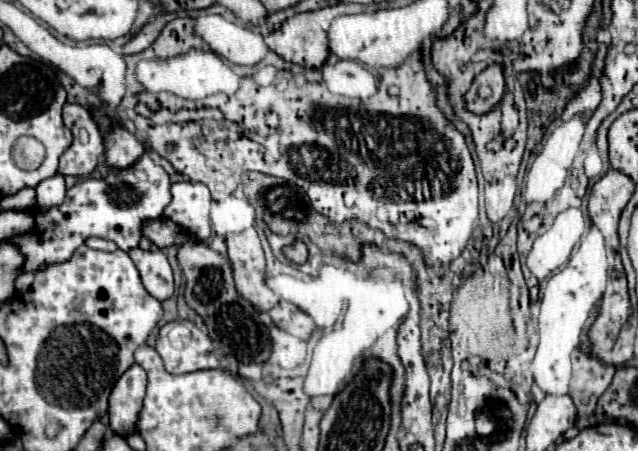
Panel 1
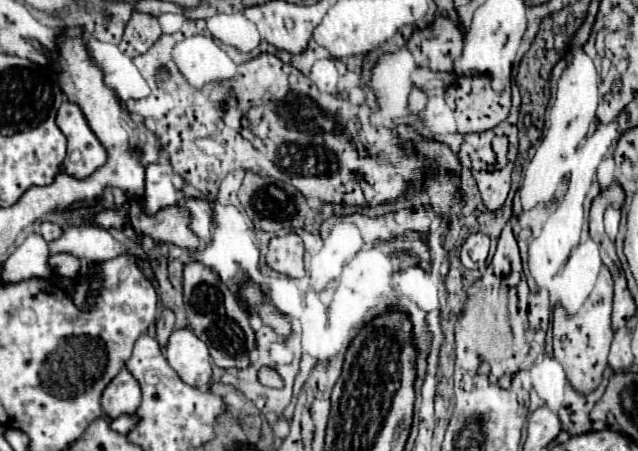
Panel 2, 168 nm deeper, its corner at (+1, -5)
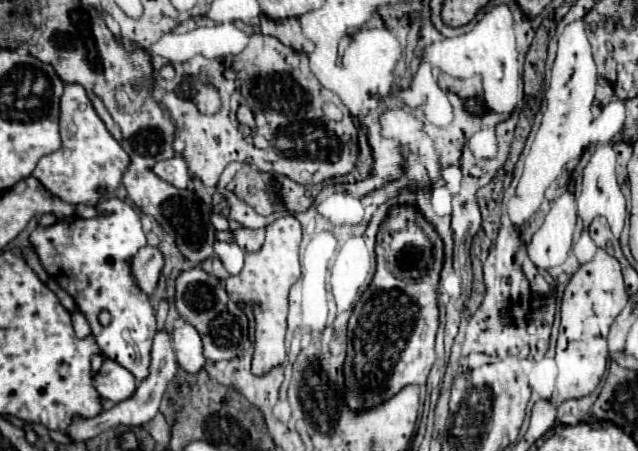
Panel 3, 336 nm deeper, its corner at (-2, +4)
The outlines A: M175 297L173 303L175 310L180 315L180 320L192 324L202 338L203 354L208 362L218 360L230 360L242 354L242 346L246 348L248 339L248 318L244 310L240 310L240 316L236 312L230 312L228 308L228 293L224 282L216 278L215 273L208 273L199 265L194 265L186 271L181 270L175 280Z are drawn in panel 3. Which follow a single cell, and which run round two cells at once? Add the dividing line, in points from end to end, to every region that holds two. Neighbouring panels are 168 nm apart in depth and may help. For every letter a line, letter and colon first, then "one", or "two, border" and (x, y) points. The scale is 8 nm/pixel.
A: one

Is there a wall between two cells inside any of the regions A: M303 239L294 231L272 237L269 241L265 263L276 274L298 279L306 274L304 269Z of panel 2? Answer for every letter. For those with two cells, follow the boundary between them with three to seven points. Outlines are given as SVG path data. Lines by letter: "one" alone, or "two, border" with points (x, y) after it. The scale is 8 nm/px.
A: one

